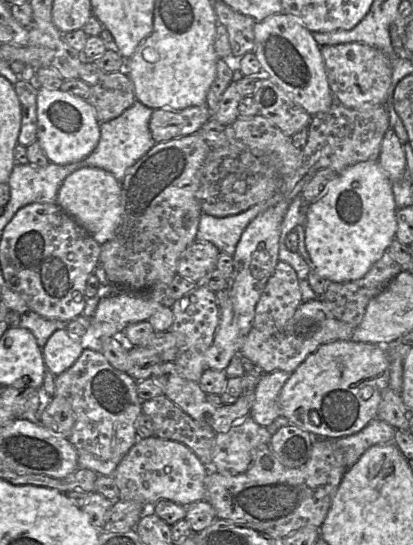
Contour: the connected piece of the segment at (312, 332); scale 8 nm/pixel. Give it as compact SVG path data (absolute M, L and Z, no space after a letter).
M321 297L303 302L283 330L273 335L266 335L252 327L244 339L239 354L249 359L262 373L281 370L292 374L305 359L324 344L338 340L350 340L355 328L336 319L329 306Z

